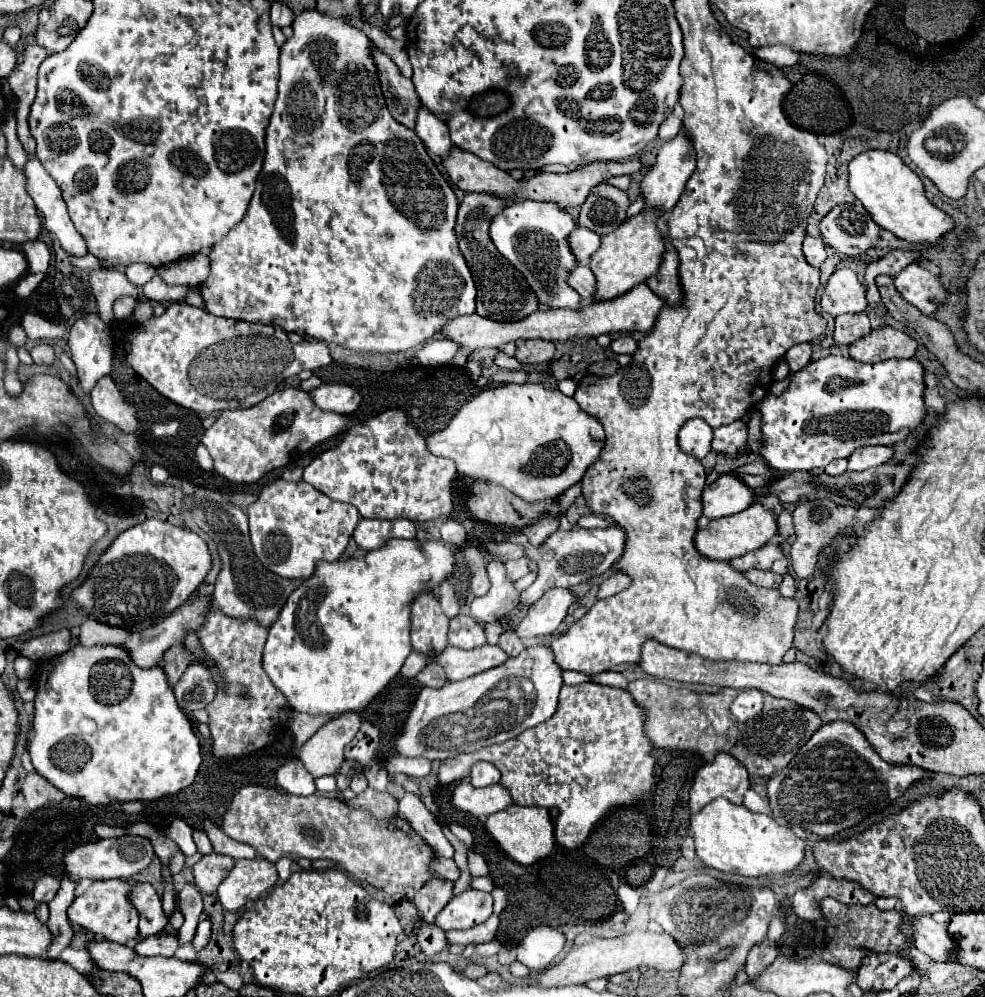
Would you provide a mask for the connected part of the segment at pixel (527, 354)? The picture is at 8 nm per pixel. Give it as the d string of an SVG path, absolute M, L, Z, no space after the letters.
M526 340L524 344L518 346L516 350L516 358L522 362L522 364L548 364L552 358L554 358L554 352L556 352L556 346L552 342L546 342L546 340Z

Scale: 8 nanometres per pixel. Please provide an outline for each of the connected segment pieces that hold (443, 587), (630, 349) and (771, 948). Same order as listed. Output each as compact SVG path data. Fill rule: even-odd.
M442 582L440 585L439 601L442 610L446 612L446 616L448 616L448 618L452 618L454 614L458 614L460 604L458 604L456 594L454 594L454 590L452 590L452 586L450 586L448 582Z
M622 336L622 338L612 340L610 350L612 350L614 354L634 354L634 352L638 350L638 344L636 344L634 338L630 338L630 336Z
M764 940L762 944L756 944L750 954L748 954L748 960L746 960L746 974L748 974L748 980L754 980L758 978L774 960L776 960L778 952L776 952L776 944L770 942L770 940Z

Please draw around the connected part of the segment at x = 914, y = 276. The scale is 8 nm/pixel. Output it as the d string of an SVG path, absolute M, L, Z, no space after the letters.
M920 264L906 266L894 278L894 284L898 292L906 296L906 300L926 316L932 316L946 302L946 296L948 296L948 290L942 284L940 276L932 274Z

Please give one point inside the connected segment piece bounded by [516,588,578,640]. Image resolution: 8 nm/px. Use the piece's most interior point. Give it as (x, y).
(545, 616)

